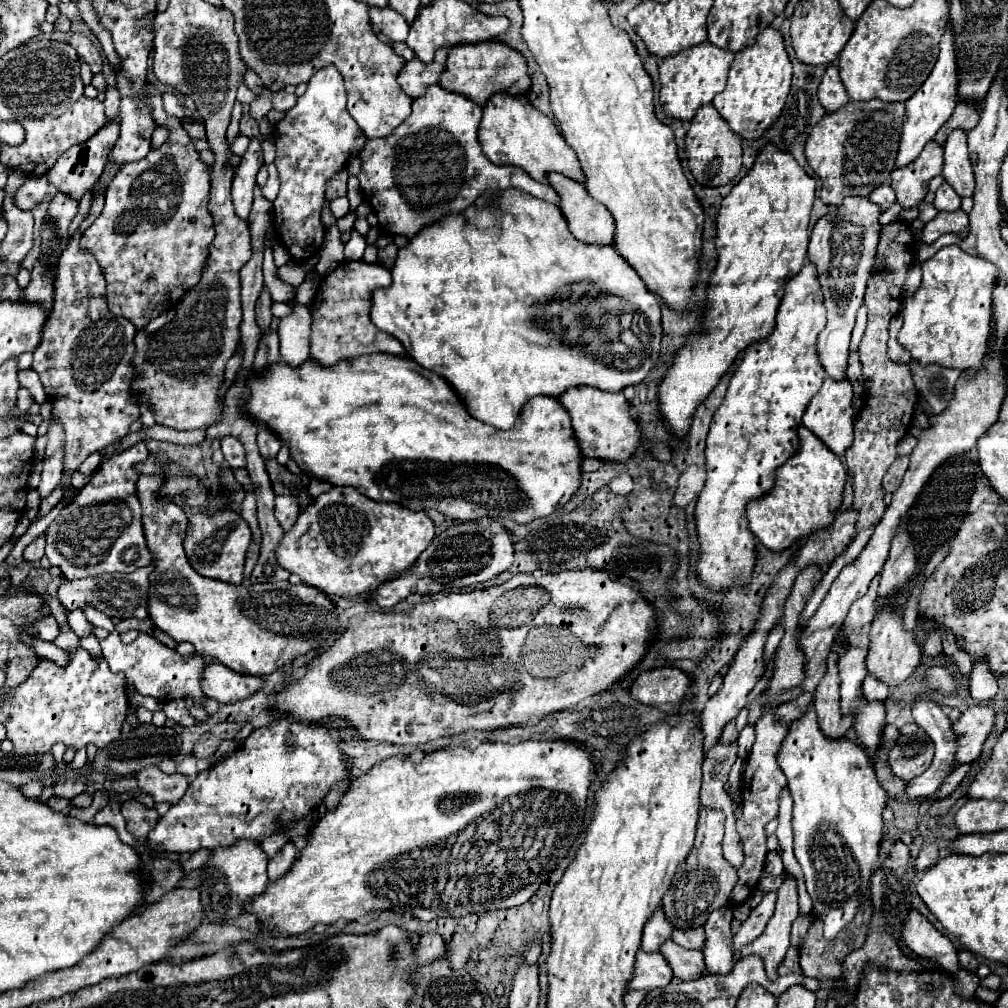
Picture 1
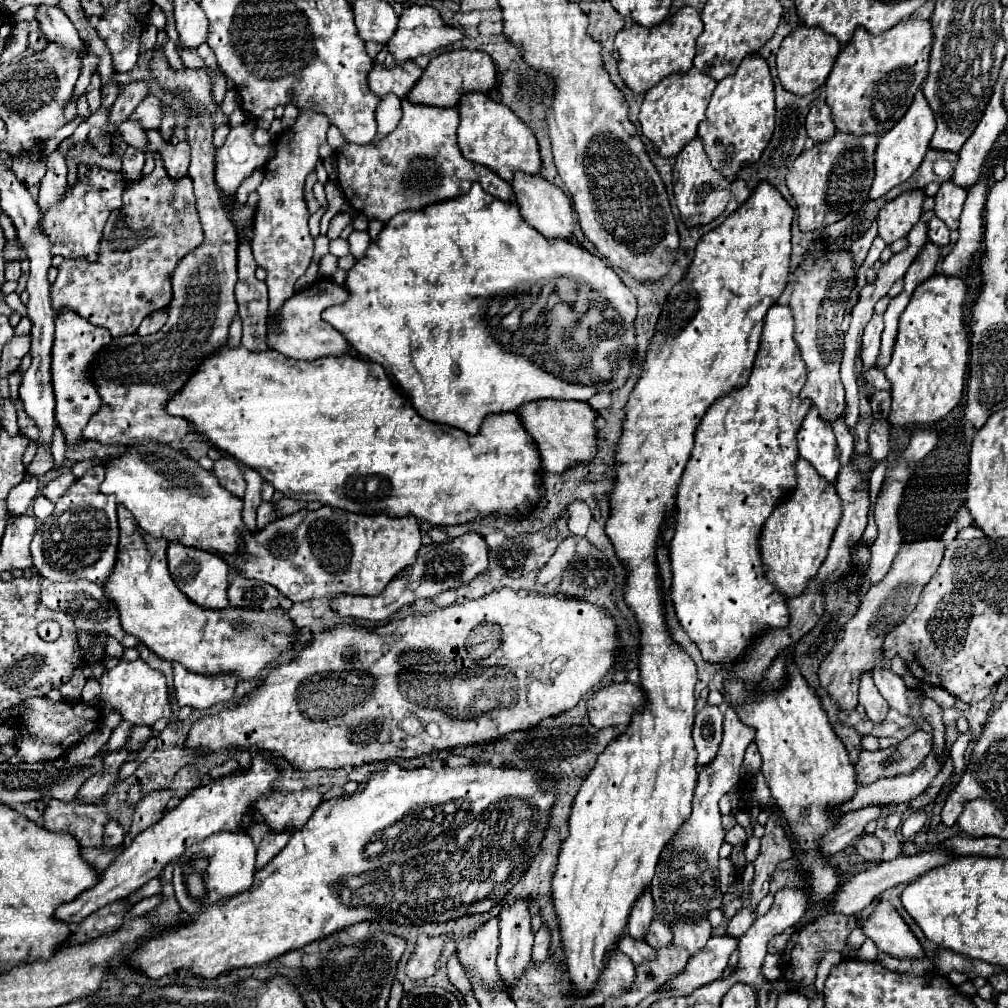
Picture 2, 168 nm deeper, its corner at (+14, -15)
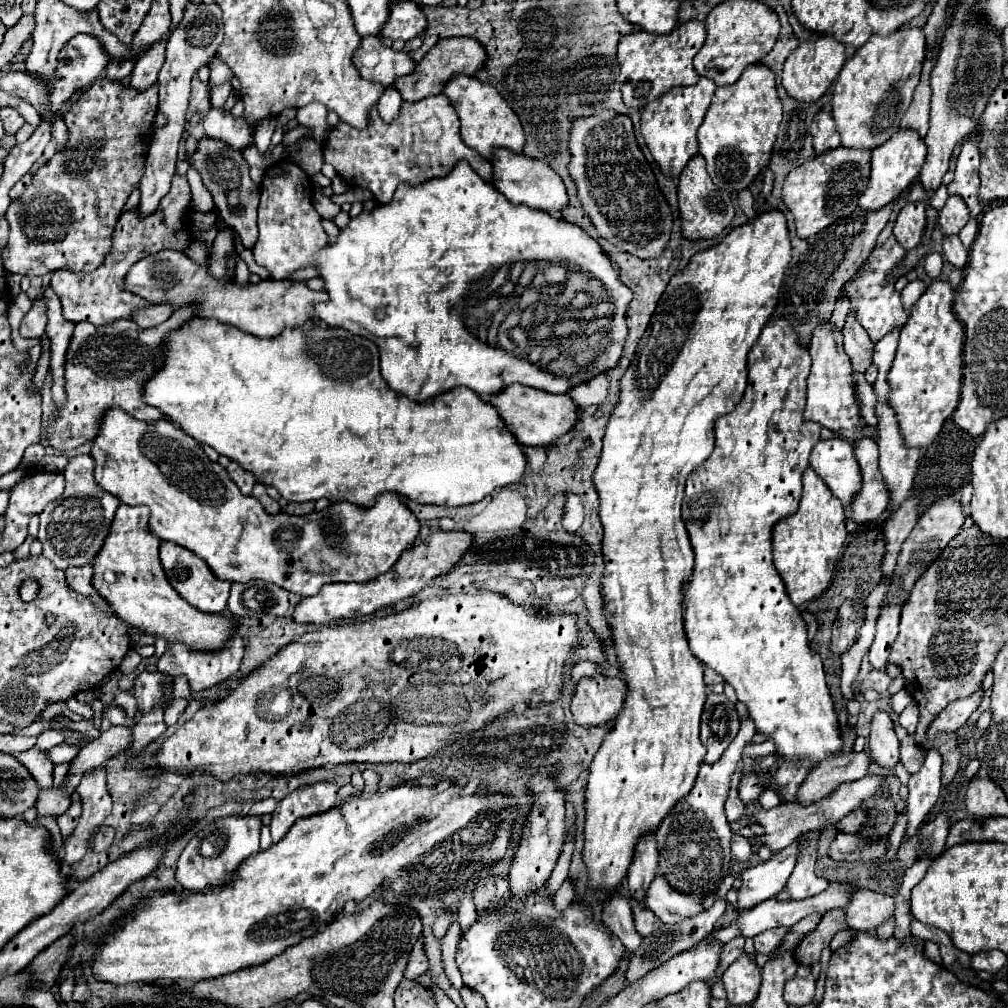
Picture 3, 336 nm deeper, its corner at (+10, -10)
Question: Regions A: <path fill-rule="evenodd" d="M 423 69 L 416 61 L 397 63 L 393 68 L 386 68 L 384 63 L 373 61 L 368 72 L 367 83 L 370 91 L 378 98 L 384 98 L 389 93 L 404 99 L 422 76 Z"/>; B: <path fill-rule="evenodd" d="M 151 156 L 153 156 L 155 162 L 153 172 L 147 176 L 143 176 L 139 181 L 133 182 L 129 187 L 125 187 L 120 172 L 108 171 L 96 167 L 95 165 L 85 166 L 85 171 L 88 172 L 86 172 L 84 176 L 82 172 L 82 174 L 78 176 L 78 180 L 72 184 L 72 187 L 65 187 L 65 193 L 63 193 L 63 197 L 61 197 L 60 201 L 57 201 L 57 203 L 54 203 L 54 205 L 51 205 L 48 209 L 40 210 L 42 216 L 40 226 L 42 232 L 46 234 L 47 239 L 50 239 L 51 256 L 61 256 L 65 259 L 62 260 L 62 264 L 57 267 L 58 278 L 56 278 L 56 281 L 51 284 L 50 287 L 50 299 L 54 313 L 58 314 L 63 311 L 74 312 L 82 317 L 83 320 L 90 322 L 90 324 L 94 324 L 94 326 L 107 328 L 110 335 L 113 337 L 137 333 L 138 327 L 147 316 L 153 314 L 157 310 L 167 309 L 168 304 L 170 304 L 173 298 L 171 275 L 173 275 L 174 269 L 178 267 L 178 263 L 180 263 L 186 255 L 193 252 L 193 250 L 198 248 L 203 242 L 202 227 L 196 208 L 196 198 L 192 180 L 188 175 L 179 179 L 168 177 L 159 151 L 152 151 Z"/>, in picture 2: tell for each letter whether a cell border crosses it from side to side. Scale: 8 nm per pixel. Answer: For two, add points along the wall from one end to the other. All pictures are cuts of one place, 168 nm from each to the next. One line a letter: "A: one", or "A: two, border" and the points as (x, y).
A: one
B: two, border (125, 187), (121, 207), (115, 210), (104, 224), (98, 259), (92, 262), (65, 259)

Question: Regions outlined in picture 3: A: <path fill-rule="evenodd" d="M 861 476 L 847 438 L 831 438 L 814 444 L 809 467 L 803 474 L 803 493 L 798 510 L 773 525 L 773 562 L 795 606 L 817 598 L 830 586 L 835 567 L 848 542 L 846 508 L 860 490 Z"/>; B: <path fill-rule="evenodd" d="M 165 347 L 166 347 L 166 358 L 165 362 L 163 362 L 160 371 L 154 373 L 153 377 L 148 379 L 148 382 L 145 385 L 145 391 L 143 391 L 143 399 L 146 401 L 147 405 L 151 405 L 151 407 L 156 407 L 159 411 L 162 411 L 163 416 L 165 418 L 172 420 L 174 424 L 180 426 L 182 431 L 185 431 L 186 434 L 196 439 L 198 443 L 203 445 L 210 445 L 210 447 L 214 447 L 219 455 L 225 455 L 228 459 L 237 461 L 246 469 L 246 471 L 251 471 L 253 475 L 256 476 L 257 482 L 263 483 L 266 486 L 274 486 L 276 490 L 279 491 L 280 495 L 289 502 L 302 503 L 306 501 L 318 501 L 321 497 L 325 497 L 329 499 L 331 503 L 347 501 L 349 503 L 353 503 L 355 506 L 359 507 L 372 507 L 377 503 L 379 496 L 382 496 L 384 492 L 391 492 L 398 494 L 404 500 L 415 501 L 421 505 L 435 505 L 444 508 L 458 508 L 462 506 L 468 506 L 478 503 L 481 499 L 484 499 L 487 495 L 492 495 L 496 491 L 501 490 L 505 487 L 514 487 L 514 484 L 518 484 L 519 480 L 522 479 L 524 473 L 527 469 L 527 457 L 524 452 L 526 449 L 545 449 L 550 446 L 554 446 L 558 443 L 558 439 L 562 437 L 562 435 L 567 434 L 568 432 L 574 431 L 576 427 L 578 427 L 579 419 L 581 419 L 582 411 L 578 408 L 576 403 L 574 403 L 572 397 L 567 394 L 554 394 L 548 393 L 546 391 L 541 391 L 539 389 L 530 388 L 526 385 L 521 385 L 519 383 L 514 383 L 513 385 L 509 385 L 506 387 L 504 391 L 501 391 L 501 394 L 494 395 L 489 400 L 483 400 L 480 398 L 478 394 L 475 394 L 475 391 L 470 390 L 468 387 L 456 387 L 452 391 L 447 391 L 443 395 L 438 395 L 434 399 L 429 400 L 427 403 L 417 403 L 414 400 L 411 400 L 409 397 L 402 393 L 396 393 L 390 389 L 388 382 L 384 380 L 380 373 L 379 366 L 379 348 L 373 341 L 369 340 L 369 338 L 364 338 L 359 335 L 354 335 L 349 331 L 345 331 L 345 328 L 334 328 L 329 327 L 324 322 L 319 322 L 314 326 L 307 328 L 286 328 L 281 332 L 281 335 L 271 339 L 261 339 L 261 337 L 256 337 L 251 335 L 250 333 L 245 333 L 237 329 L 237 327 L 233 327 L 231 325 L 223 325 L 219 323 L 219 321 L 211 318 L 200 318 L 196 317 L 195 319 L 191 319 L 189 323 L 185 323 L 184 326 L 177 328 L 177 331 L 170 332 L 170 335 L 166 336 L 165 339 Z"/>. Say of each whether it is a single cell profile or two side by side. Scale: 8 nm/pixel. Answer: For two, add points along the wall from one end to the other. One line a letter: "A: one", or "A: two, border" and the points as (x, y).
A: two, border (809, 467), (819, 476), (845, 509)
B: two, border (489, 400), (515, 438), (526, 448)

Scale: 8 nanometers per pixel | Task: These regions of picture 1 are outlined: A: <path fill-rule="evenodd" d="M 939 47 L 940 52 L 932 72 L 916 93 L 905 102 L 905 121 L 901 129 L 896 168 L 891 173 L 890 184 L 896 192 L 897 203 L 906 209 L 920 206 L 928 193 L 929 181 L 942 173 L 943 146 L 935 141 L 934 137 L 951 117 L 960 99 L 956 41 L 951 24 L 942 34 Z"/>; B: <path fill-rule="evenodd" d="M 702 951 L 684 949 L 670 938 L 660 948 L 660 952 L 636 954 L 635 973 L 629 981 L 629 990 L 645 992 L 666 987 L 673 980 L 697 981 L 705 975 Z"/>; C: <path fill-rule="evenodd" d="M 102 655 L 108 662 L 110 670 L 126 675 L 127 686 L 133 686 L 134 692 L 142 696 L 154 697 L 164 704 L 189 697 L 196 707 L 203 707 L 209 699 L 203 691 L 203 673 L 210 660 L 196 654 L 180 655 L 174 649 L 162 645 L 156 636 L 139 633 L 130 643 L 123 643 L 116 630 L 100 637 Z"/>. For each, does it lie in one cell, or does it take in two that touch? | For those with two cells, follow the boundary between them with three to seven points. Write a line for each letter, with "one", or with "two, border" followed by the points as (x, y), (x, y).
A: two, border (933, 140), (931, 139), (913, 160), (896, 168)
B: two, border (661, 952), (669, 965), (676, 978)
C: one

